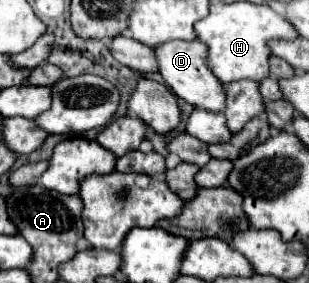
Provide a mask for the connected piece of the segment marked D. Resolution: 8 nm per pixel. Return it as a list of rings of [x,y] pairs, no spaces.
[[[166,41],[158,47],[154,47],[154,55],[158,61],[158,73],[162,75],[164,83],[186,103],[208,109],[208,111],[220,111],[224,109],[224,91],[222,83],[212,75],[212,71],[206,67],[206,45],[200,41]]]

